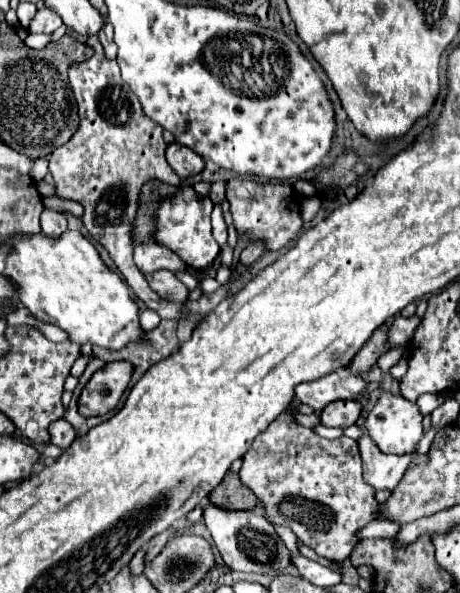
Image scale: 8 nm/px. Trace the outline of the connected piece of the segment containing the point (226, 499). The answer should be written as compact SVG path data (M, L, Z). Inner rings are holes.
M227 472L225 480L209 494L209 500L221 508L255 508L257 498L253 492L241 484L239 474Z

